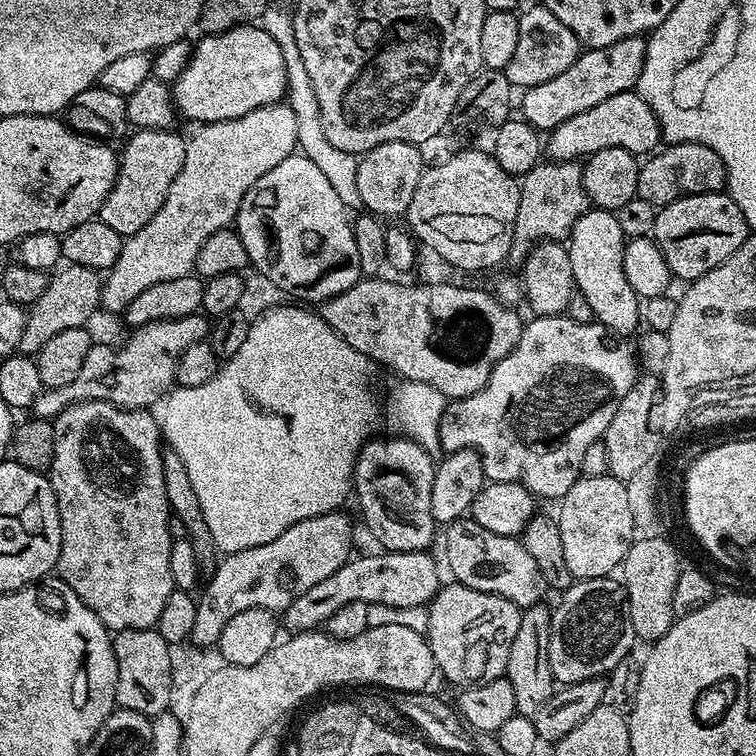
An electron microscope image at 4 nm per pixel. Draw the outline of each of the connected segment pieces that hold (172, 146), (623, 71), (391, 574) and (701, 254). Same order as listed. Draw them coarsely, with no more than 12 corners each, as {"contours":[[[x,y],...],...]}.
{"contours":[[[141,128],[98,213],[119,236],[162,210],[188,140]],[[631,36],[581,51],[523,89],[519,115],[551,130],[633,91],[647,45]],[[431,551],[349,558],[282,612],[314,632],[347,603],[419,608],[440,591]],[[727,191],[684,196],[650,235],[691,282],[736,255],[750,229]]]}

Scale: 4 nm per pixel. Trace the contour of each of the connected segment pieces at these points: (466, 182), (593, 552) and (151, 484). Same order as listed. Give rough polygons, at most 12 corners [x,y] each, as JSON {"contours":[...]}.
{"contours":[[[491,154],[425,167],[407,227],[464,272],[508,259],[517,177]],[[581,475],[559,501],[573,581],[612,576],[634,543],[627,486]],[[52,420],[55,575],[109,633],[174,590],[162,428]]]}

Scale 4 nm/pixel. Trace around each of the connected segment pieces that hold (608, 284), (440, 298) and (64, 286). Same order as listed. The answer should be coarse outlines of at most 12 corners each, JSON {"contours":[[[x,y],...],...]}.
{"contours":[[[592,208],[566,241],[574,288],[613,334],[642,324],[615,215]],[[362,278],[318,314],[449,401],[524,329],[491,291]],[[61,267],[27,309],[19,353],[34,356],[100,308],[101,273]]]}

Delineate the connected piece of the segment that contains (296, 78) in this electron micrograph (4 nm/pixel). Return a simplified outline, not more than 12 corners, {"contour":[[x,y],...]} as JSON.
{"contour":[[269,3],[262,26],[284,55],[299,151],[330,183],[351,185],[353,153],[330,146],[294,38],[292,12]]}

